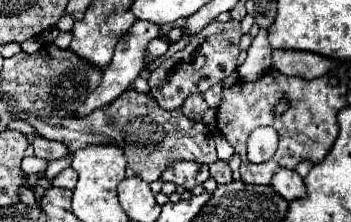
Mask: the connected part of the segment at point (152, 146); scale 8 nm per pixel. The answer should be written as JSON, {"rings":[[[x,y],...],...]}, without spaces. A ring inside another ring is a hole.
{"rings":[[[126,89],[126,93],[116,97],[112,103],[96,109],[94,113],[82,119],[72,119],[72,117],[40,119],[40,117],[30,117],[26,113],[20,113],[18,117],[34,125],[42,137],[64,143],[72,153],[90,143],[106,143],[120,147],[126,155],[128,167],[146,183],[158,181],[162,169],[172,161],[188,159],[210,165],[218,159],[212,133],[202,121],[194,121],[186,117],[180,109],[174,111],[162,109],[150,95],[142,95],[134,89]]]}

